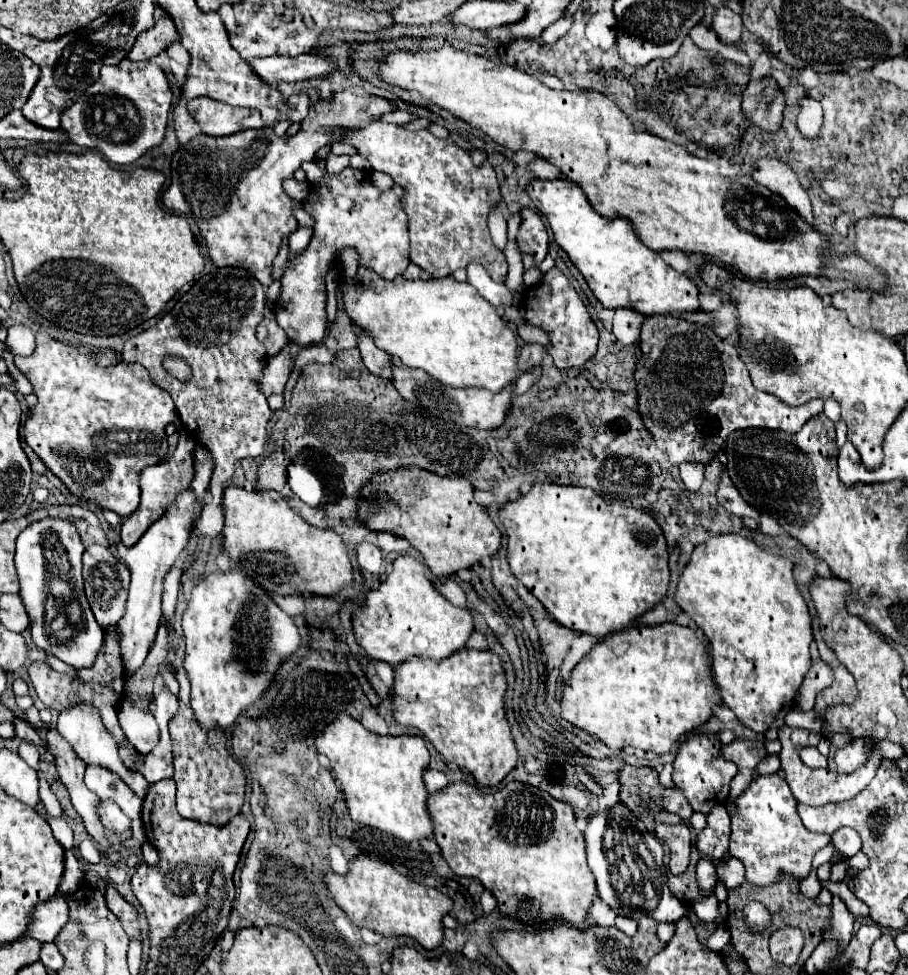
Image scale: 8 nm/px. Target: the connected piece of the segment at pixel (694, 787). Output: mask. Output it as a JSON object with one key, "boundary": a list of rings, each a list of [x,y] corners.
{"boundary":[[[691,735],[681,743],[677,757],[673,761],[673,783],[683,791],[693,811],[709,815],[713,805],[727,803],[729,783],[737,775],[737,765],[721,757],[721,743],[717,735]]]}

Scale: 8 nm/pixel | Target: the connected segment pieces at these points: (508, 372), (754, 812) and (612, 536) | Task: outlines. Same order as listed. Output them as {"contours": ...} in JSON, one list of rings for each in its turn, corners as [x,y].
{"contours":[[[[359,267],[353,279],[341,285],[343,303],[359,327],[363,327],[375,341],[377,347],[401,359],[405,367],[417,367],[427,371],[433,379],[449,387],[483,387],[491,393],[499,393],[505,385],[519,377],[519,341],[515,331],[503,321],[503,317],[489,305],[469,283],[459,283],[453,277],[429,279],[429,281],[407,281],[395,277],[393,281],[377,277],[371,269]]],[[[779,775],[755,777],[749,789],[737,799],[737,813],[731,817],[729,855],[745,865],[745,879],[765,887],[777,879],[777,871],[791,873],[795,879],[805,879],[811,871],[811,861],[819,849],[829,845],[829,835],[811,833],[803,827],[797,815],[797,801]]],[[[535,483],[519,501],[503,505],[499,517],[509,537],[507,561],[511,573],[545,605],[559,625],[571,631],[601,639],[629,629],[667,595],[671,579],[667,541],[657,521],[641,509],[607,503],[589,487]]]]}

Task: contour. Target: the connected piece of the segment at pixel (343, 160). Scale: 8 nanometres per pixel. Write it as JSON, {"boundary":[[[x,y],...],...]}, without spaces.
{"boundary":[[[329,153],[329,155],[327,155],[327,159],[325,159],[325,165],[327,165],[327,173],[337,175],[337,173],[341,173],[341,171],[349,165],[349,157],[347,157],[347,155],[337,157],[337,155]]]}

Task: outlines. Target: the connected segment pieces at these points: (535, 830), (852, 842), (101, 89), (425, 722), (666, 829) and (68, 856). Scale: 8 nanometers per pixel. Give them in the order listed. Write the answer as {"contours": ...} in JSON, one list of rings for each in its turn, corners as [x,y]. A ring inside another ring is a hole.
{"contours":[[[[459,781],[431,793],[427,807],[435,821],[437,843],[451,871],[459,877],[479,879],[497,899],[501,915],[527,927],[567,923],[585,929],[585,917],[597,895],[597,883],[587,865],[585,837],[575,825],[575,813],[569,803],[557,801],[555,797],[549,797],[549,793],[519,781],[511,781],[495,793],[485,793],[473,783]]],[[[850,827],[837,829],[837,833],[831,837],[831,845],[839,855],[845,858],[853,857],[862,847],[858,833]]],[[[123,59],[119,65],[105,67],[85,97],[61,113],[61,129],[69,141],[97,149],[113,163],[133,163],[147,149],[161,145],[171,97],[169,81],[157,63]]],[[[461,649],[441,663],[413,657],[395,667],[393,717],[423,731],[445,761],[467,769],[481,785],[495,787],[519,761],[505,713],[505,693],[507,675],[491,651]]],[[[685,823],[677,825],[657,825],[655,835],[669,847],[669,871],[679,875],[689,865],[689,851],[691,851],[691,835]]],[[[69,849],[65,853],[65,873],[63,873],[63,881],[61,881],[59,893],[67,895],[75,887],[79,887],[81,883],[83,883],[83,865],[81,865],[77,853],[73,849]]]]}

